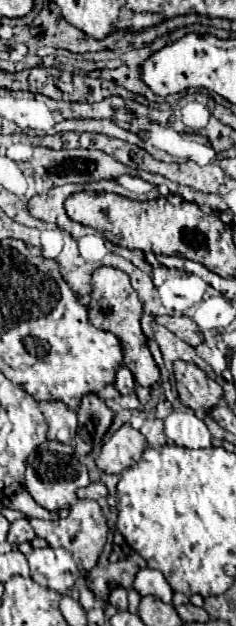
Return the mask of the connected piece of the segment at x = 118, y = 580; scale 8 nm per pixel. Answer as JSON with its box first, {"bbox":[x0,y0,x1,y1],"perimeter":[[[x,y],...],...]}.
{"bbox":[86,552,146,600],"perimeter":[[[132,552],[126,560],[118,560],[114,564],[106,556],[102,556],[98,564],[92,568],[92,572],[86,576],[88,586],[98,598],[106,600],[106,592],[110,592],[110,588],[116,588],[116,586],[130,588],[134,574],[144,566],[146,566],[146,560],[142,560],[142,556],[138,556],[136,552]]]}

